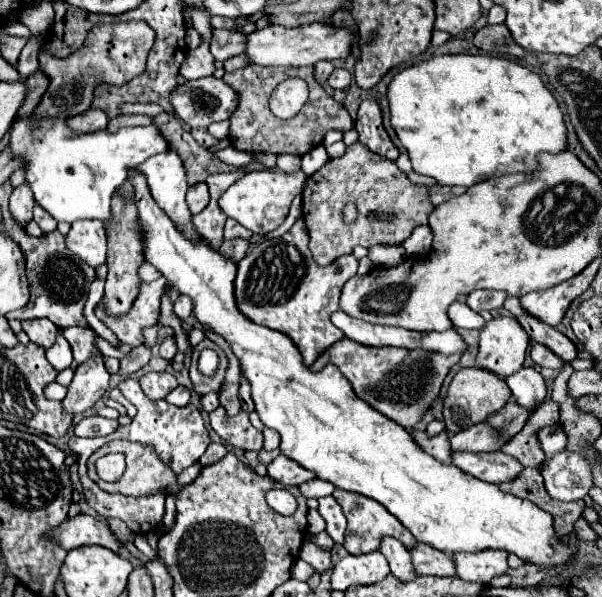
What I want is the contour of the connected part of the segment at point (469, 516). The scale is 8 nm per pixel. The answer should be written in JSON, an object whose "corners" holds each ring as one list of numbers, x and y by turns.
{"corners":[[130,170,128,182,134,188,138,226,142,234,146,262,160,270,170,290,178,290,180,294,192,298,192,314,202,326,206,326,208,332,222,336,230,344,234,356,240,362,242,376,250,382,256,412,266,428,272,428,280,434,280,452,284,456,292,458,306,470,312,470,318,478,332,482,340,490,356,492,384,504,384,508,394,514,414,534,416,540,428,542,442,552,476,552,484,548,502,548,506,552,518,554,526,562,534,562,540,566,558,566,570,558,574,548,570,550,568,544,556,538,552,530,552,516,548,512,540,510,528,500,504,494,496,484,464,474,454,464,446,466,438,462,436,458,426,454,416,444,412,434,408,434,400,424,384,418,378,410,360,400,354,394,350,382,340,374,334,364,326,364,320,372,310,370,304,364,298,346,294,346,294,342,284,332,248,320,238,310,234,296,238,264,230,256,224,256,216,248,212,248,206,240,188,238,182,230,178,230,170,216,152,198,144,174,140,174,138,170]]}

